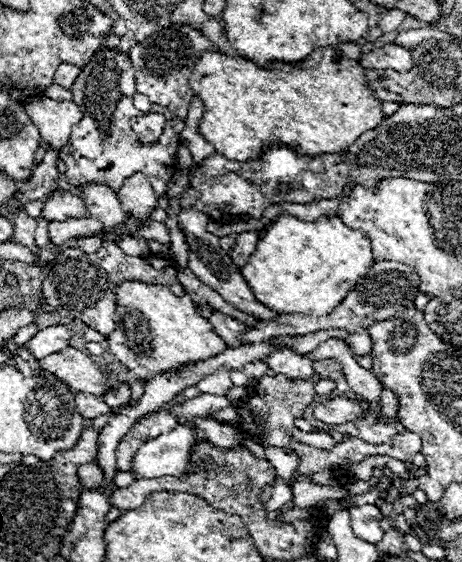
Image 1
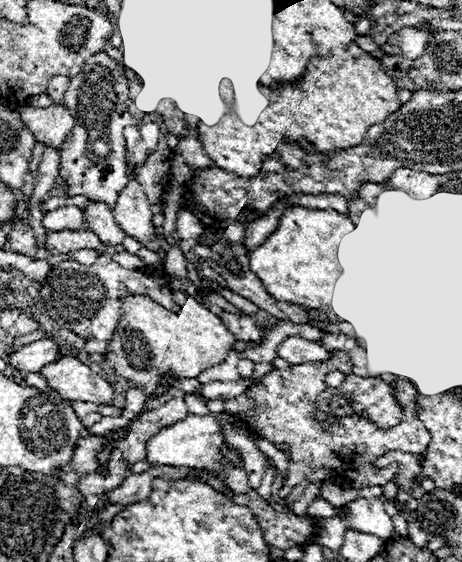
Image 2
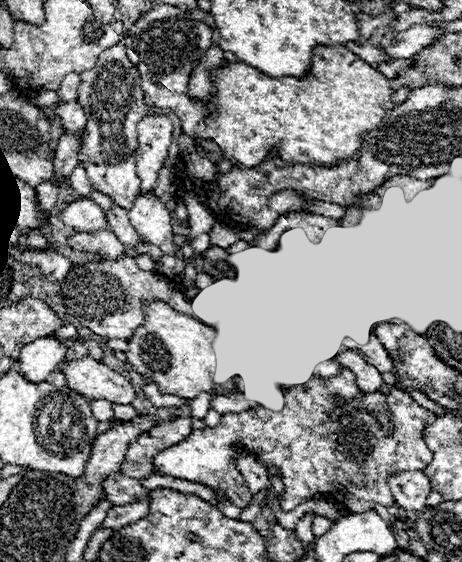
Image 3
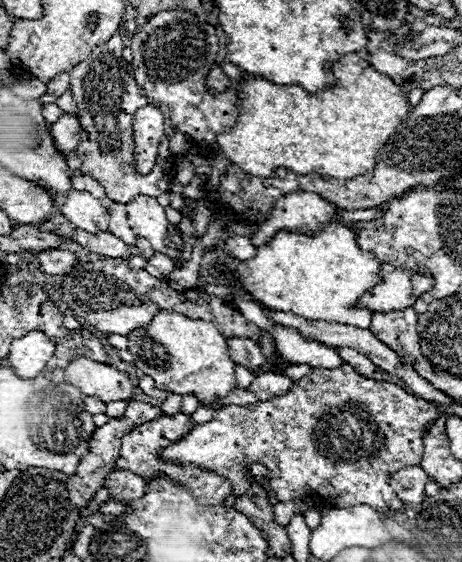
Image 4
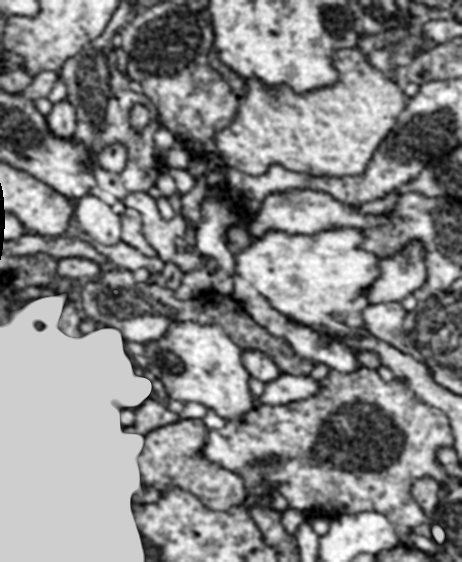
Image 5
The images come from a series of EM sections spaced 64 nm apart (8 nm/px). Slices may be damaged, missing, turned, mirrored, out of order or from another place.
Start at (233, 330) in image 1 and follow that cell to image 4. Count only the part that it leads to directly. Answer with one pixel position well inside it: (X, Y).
(246, 352)

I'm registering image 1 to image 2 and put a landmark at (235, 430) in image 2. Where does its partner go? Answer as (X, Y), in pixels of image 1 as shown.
(229, 440)

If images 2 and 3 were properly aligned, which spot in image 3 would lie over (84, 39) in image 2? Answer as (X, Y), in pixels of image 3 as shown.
(97, 35)

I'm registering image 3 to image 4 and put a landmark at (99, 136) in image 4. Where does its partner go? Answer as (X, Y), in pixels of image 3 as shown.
(106, 142)

